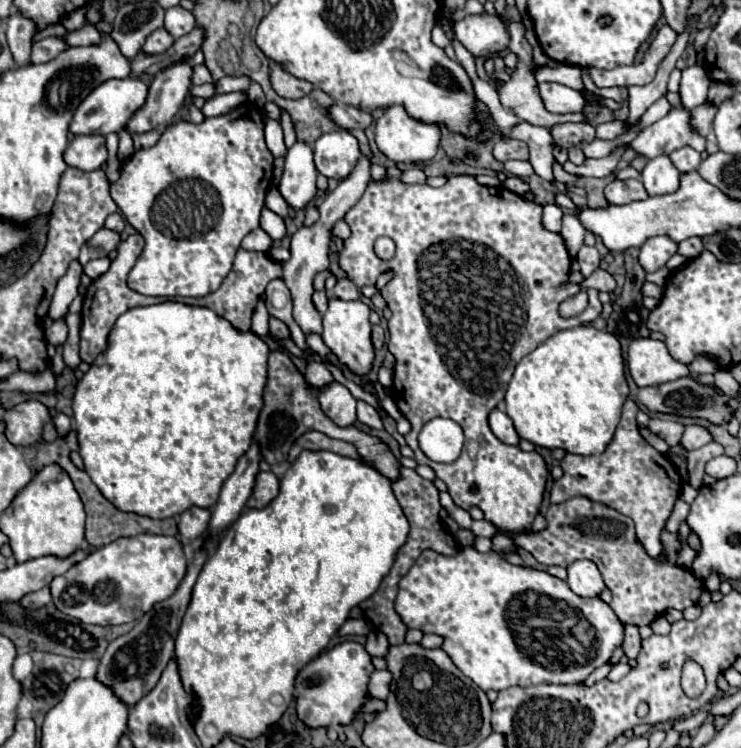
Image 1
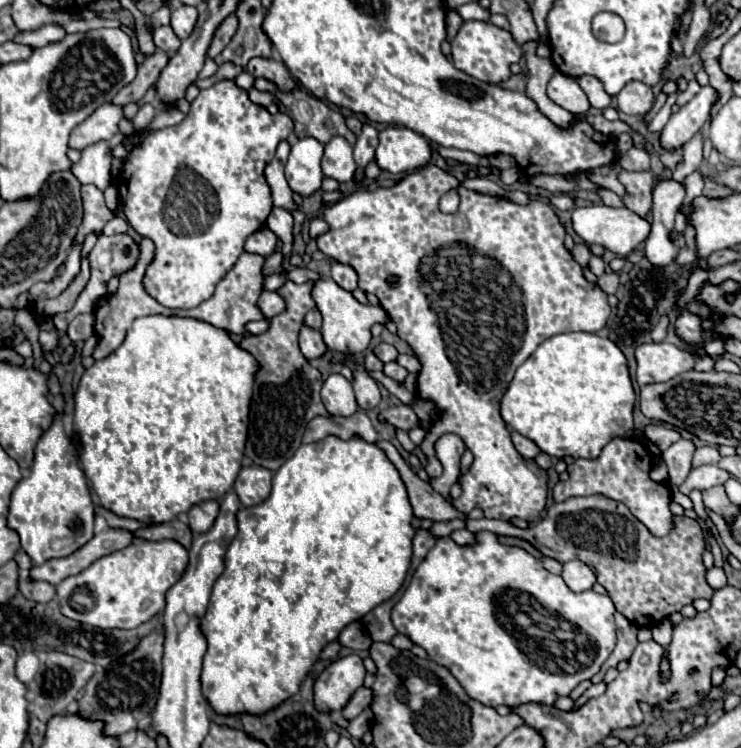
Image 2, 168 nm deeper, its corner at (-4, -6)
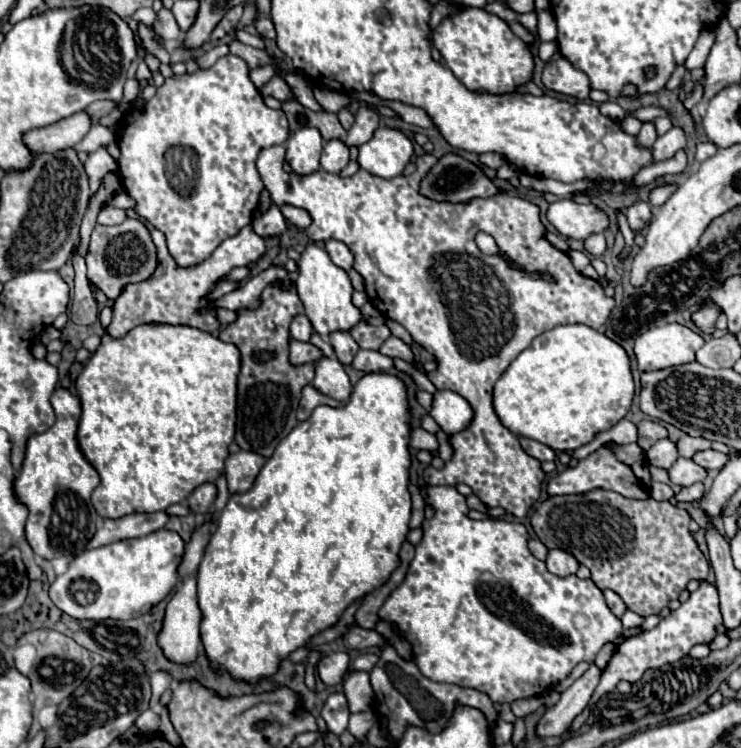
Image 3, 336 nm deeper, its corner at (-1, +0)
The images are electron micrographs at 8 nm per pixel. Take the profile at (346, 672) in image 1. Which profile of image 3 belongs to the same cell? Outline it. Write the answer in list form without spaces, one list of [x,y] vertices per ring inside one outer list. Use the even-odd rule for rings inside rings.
[[[333,653],[319,661],[319,677],[327,687],[335,687],[343,681],[343,675],[349,669],[349,655],[347,653]]]

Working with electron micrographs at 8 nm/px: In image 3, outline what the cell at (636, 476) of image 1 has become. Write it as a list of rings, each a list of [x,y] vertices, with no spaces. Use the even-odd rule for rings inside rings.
[[[603,445],[601,449],[593,451],[589,457],[581,459],[577,463],[577,467],[573,469],[565,469],[563,473],[555,475],[549,483],[547,483],[547,493],[549,495],[571,495],[571,493],[587,493],[591,489],[607,489],[607,491],[615,491],[627,499],[649,499],[649,491],[645,485],[641,485],[641,481],[633,475],[631,467],[621,463],[615,453]]]

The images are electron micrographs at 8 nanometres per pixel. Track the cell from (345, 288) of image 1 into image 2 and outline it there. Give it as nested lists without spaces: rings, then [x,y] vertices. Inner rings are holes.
[[[340,261],[332,263],[332,279],[340,287],[344,287],[348,291],[354,291],[358,287],[358,275],[356,275],[356,271],[350,265],[344,265]]]

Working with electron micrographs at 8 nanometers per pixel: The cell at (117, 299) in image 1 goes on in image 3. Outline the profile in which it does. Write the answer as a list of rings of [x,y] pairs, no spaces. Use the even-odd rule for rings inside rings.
[[[147,225],[147,227],[151,231],[151,239],[157,247],[157,269],[147,281],[129,283],[123,287],[121,295],[113,303],[113,321],[109,325],[109,335],[123,337],[133,327],[137,327],[141,323],[153,323],[153,321],[155,323],[171,323],[171,325],[189,325],[189,327],[203,329],[207,333],[217,333],[221,329],[221,321],[217,319],[217,307],[213,305],[213,299],[209,299],[209,295],[213,293],[217,283],[225,275],[229,275],[229,271],[233,267],[251,265],[265,253],[263,239],[259,235],[255,235],[253,227],[249,225],[249,227],[241,229],[233,239],[225,239],[225,243],[221,243],[217,247],[217,251],[213,251],[213,255],[205,263],[201,263],[201,267],[181,269],[173,263],[169,251],[167,251],[165,235],[151,225]]]

